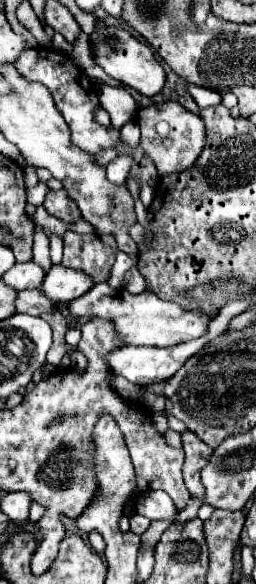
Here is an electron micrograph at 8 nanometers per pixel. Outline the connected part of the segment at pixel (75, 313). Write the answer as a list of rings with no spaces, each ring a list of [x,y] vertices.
[[[108,283],[94,285],[86,295],[70,301],[66,305],[68,313],[72,317],[84,317],[84,319],[106,319],[112,321],[118,339],[124,345],[152,345],[152,347],[174,347],[180,343],[186,343],[190,339],[200,337],[206,331],[208,317],[200,311],[186,311],[176,303],[162,301],[158,295],[152,295],[148,291],[144,293],[130,293],[126,289],[114,291]]]

